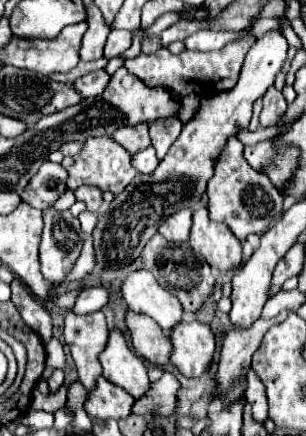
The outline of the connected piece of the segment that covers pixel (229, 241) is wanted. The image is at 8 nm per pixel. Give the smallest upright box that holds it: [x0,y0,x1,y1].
[189,207,241,271]

